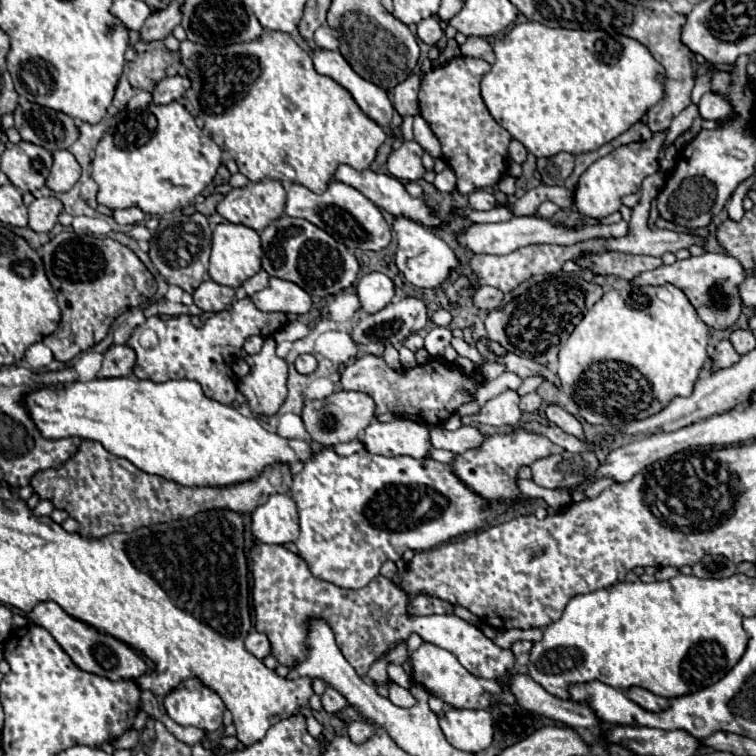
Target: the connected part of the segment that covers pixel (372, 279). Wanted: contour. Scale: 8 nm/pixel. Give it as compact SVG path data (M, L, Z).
M366 273L358 281L358 297L366 313L376 313L392 303L394 283L384 273Z

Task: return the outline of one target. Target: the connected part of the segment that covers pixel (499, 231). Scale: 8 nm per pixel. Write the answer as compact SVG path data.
M512 217L504 223L472 223L464 231L458 233L458 243L462 243L472 253L490 253L490 255L506 255L518 247L532 243L558 243L558 245L574 245L578 241L594 239L594 237L622 237L626 235L628 225L620 221L616 225L584 225L584 227L558 227L552 221L540 217Z

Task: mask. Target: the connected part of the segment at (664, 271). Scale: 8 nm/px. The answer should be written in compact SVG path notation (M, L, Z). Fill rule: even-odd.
M702 253L698 257L688 257L684 261L676 261L672 265L660 265L652 271L646 271L642 275L638 275L636 279L630 281L630 285L664 285L664 283L672 283L674 287L682 289L684 295L688 297L688 301L694 305L694 309L698 311L700 319L714 329L728 329L730 325L736 323L740 309L742 309L742 301L738 301L738 285L746 279L742 265L738 261L734 261L734 257L730 255L716 255L716 253Z

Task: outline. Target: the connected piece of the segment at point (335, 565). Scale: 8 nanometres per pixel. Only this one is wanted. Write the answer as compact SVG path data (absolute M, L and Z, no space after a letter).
M334 449L314 453L294 477L290 497L296 501L300 515L300 537L296 539L298 555L318 579L346 589L366 587L386 561L398 561L406 549L426 551L458 535L482 529L496 511L482 495L464 485L450 465L408 455L384 457L366 449L348 457L336 455Z

